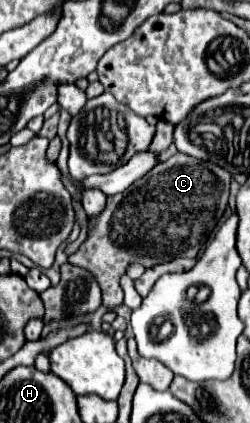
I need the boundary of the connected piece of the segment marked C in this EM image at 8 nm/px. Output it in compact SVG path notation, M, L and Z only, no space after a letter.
M178 152L166 162L156 164L126 192L108 198L106 210L88 222L88 238L72 254L70 262L92 272L102 290L102 304L114 308L122 304L118 280L128 264L138 262L150 268L174 260L184 250L186 258L194 258L206 246L224 216L228 192L230 174L224 168Z

